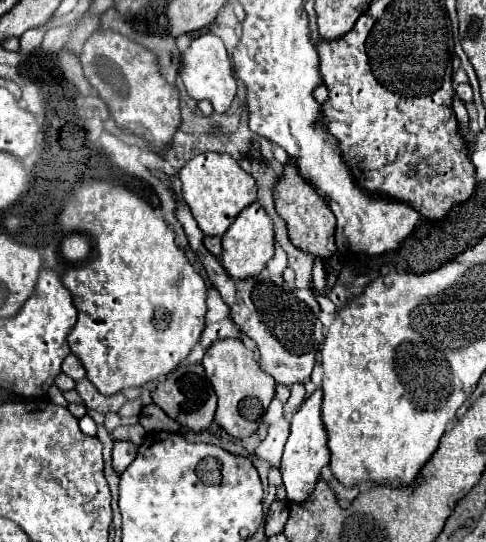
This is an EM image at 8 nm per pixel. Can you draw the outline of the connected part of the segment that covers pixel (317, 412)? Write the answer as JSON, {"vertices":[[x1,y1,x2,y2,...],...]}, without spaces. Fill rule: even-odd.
{"vertices":[[315,390,297,410,297,414,291,418,291,434,285,444,283,460,281,460,281,476,283,476,283,486,287,492,287,500,295,504,307,502,311,492,315,490,315,484,321,476,321,468,329,462,329,450,327,450,327,434,325,426,321,420,321,398,323,392]]}

